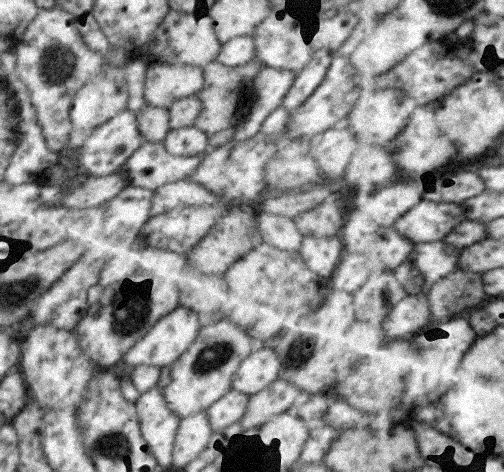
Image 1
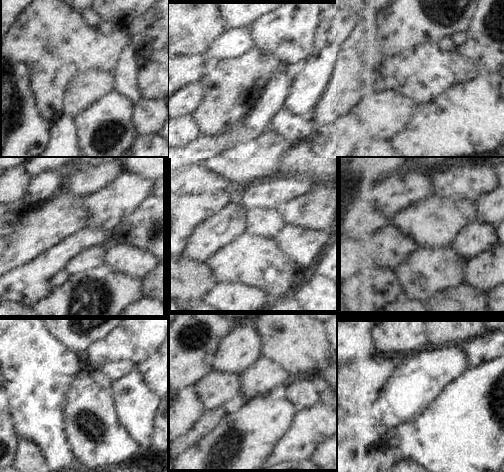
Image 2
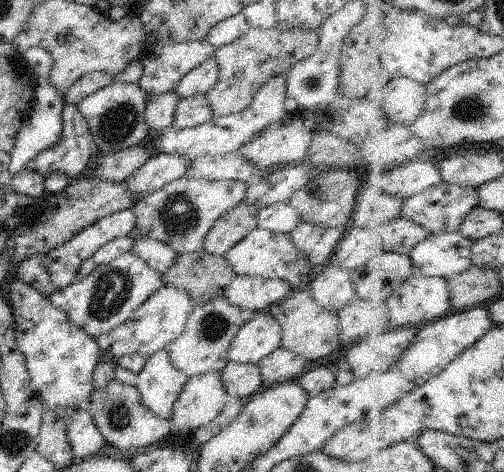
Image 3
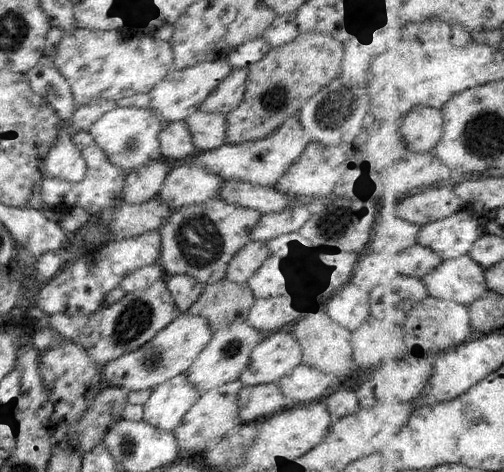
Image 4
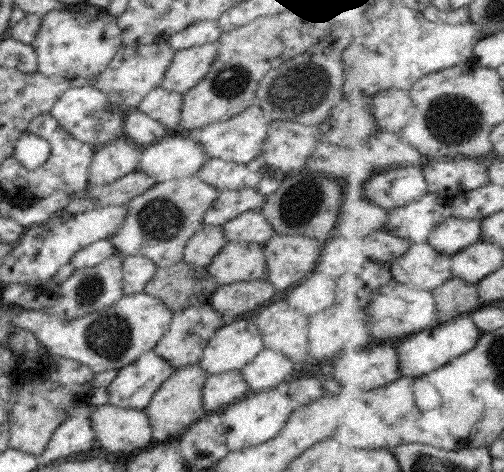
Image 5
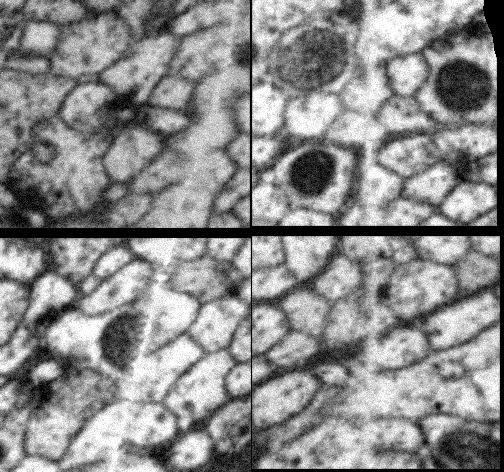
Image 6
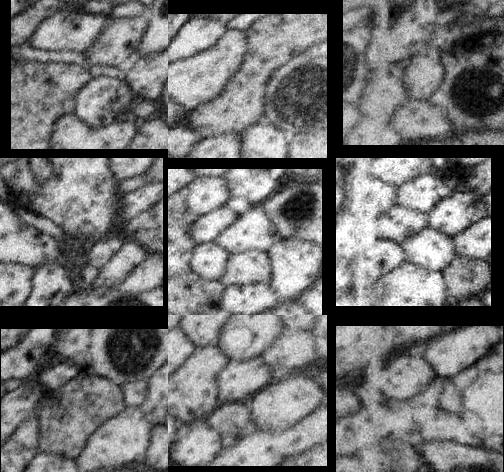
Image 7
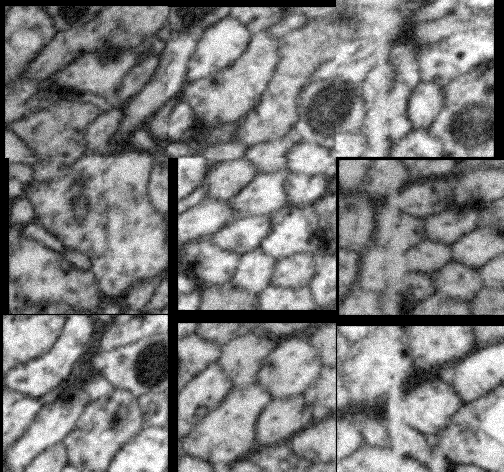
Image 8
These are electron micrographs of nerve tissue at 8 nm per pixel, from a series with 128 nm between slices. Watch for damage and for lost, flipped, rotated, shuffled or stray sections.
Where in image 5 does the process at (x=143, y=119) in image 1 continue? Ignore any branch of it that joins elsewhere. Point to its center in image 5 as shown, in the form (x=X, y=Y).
(x=139, y=127)

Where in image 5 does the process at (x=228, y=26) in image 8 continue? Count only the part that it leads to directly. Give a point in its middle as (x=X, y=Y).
(x=198, y=34)

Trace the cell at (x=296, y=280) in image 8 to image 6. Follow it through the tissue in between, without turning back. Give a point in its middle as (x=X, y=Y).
(x=262, y=248)

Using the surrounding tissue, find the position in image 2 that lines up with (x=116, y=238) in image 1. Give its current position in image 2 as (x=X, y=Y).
(x=97, y=226)

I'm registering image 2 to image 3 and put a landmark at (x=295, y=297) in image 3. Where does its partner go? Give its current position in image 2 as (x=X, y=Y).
(x=284, y=304)

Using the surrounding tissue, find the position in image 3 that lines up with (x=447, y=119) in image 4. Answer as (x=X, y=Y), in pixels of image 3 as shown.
(x=432, y=91)

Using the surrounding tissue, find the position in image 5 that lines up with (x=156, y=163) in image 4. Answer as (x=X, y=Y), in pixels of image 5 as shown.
(x=122, y=146)

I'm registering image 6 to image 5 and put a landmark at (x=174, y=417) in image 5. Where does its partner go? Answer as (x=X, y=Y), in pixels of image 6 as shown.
(x=197, y=405)

